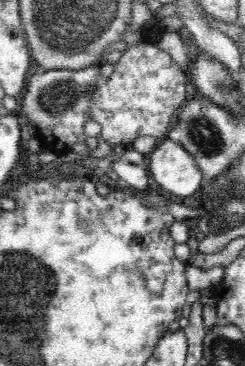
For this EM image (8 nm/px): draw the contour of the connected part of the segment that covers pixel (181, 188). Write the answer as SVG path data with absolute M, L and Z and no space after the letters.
M166 138L159 146L156 146L151 153L149 168L153 173L153 178L159 186L161 193L165 195L174 194L175 196L185 198L191 196L201 188L203 173L195 164L195 159L178 142L173 142Z

